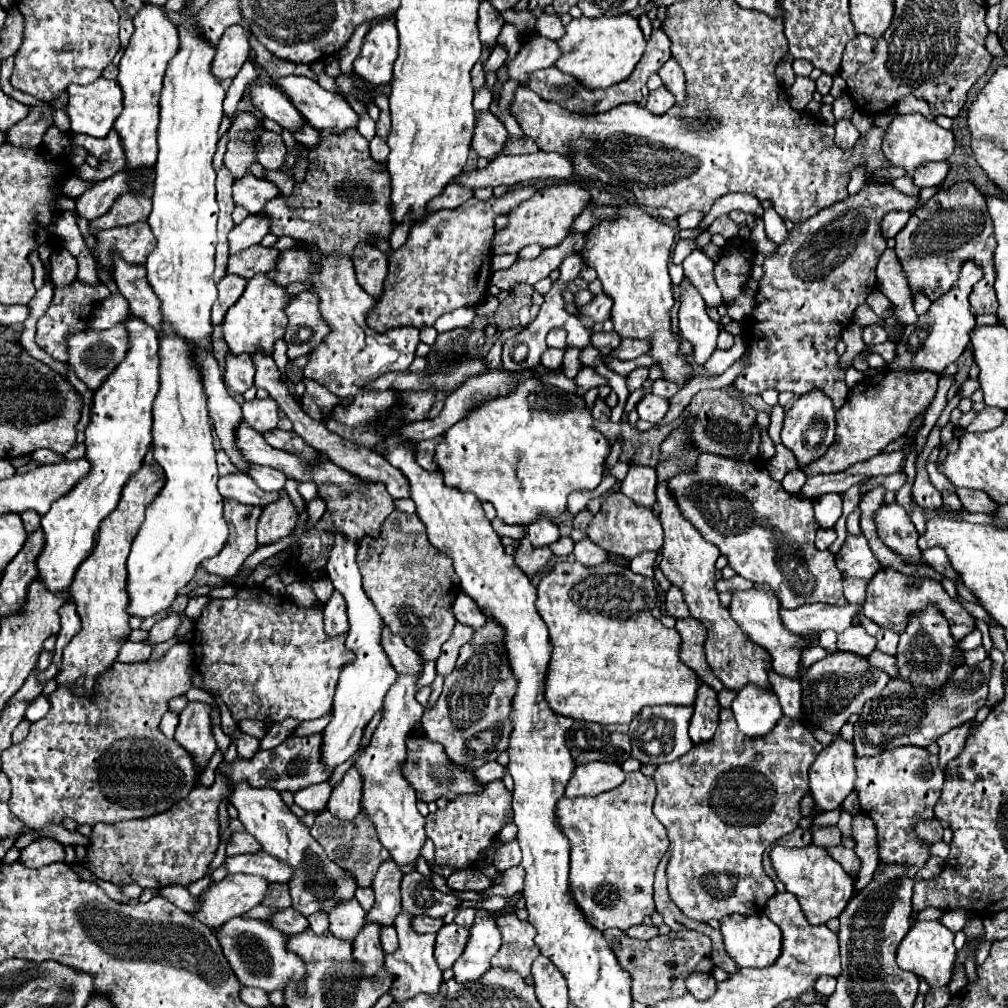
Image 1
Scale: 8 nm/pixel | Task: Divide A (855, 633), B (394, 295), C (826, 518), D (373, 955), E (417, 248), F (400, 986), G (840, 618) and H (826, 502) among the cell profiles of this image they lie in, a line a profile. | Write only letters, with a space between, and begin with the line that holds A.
A
B E
C H
D
F
G

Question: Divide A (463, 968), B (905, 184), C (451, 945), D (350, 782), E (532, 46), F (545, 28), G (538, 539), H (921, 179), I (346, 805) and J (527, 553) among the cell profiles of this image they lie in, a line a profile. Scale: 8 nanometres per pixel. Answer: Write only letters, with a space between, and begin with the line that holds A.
A
B
C
D I
E
F
G
H
J

